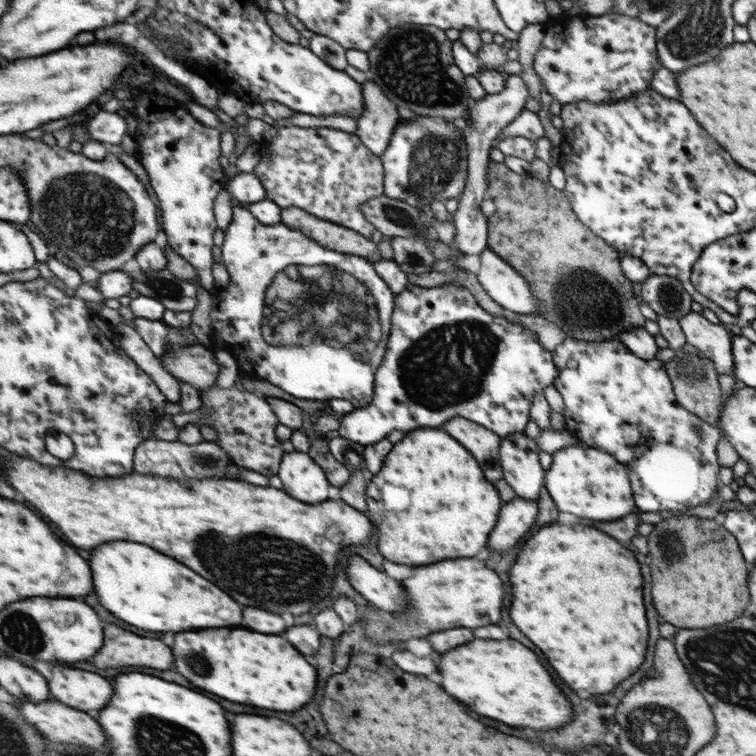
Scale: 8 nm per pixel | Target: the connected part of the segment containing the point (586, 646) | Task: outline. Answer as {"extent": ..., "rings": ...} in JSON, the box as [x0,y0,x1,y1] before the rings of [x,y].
{"extent":[509,524,647,694],"rings":[[[553,524],[537,530],[509,568],[509,618],[537,648],[547,664],[573,692],[607,694],[643,662],[647,620],[641,598],[641,572],[629,550],[603,532],[581,524]]]}

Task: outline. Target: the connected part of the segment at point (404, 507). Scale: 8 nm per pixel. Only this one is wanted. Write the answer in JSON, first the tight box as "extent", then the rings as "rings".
{"extent":[367,428,499,566],"rings":[[[419,428],[409,432],[395,444],[395,452],[387,456],[383,472],[377,472],[367,488],[367,512],[379,522],[377,550],[393,562],[405,566],[423,566],[447,558],[471,558],[485,548],[487,536],[495,526],[499,510],[499,496],[493,486],[483,478],[473,456],[459,446],[451,436],[433,428]]]}

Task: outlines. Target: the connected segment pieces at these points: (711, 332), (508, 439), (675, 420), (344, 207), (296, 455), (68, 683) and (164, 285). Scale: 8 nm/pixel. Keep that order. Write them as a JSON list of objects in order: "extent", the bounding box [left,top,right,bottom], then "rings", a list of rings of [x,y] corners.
[{"extent":[677,307,733,374],"rings":[[[697,307],[687,311],[677,321],[684,334],[685,343],[699,349],[699,354],[712,362],[715,374],[733,374],[733,342],[729,340],[725,326],[721,328],[717,324],[707,322]]]},{"extent":[501,432,543,498],"rings":[[[523,432],[501,438],[502,479],[515,491],[517,497],[537,498],[543,472],[537,462],[537,442]]]},{"extent":[552,337,720,514],"rings":[[[567,337],[561,344],[557,344],[552,352],[554,363],[558,366],[558,378],[554,380],[552,386],[555,387],[555,390],[563,399],[563,416],[570,425],[570,429],[577,435],[580,445],[611,453],[611,456],[617,458],[619,464],[627,464],[627,468],[631,468],[631,472],[629,472],[631,488],[635,488],[635,504],[639,504],[641,512],[658,513],[660,510],[669,510],[674,514],[685,514],[687,509],[697,505],[704,505],[715,495],[716,488],[719,485],[716,448],[720,441],[720,429],[715,427],[715,425],[707,423],[707,421],[703,421],[697,415],[687,412],[681,405],[677,404],[672,384],[667,376],[667,372],[665,372],[663,362],[655,358],[643,360],[642,357],[636,357],[617,338],[593,342]]]},{"extent":[253,126,384,244],"rings":[[[284,126],[276,130],[275,138],[270,142],[270,152],[261,155],[257,165],[253,167],[253,174],[261,180],[263,188],[267,188],[267,200],[271,200],[280,209],[295,207],[303,212],[311,212],[311,216],[319,216],[321,220],[331,220],[333,224],[367,237],[377,244],[384,238],[363,216],[361,206],[368,198],[382,195],[382,162],[380,157],[374,156],[354,133],[348,134],[333,128],[297,128]]]},{"extent":[276,451,329,504],"rings":[[[301,451],[288,452],[282,456],[276,475],[282,483],[282,490],[291,492],[295,500],[315,504],[327,500],[329,484],[323,469],[319,468],[309,456]]]},{"extent":[51,668,113,710],"rings":[[[53,668],[51,692],[57,700],[79,710],[101,710],[113,696],[113,686],[95,672],[77,668]]]},{"extent":[131,266,197,312],"rings":[[[141,266],[131,270],[133,286],[140,295],[157,299],[164,308],[175,312],[189,312],[197,306],[196,283],[179,280],[167,269],[143,270]]]}]

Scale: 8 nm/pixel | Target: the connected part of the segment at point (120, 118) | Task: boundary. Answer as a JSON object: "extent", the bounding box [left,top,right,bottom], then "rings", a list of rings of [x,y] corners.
{"extent":[88,110,129,144],"rings":[[[100,110],[88,124],[91,140],[103,143],[121,144],[129,135],[129,125],[125,113]]]}

